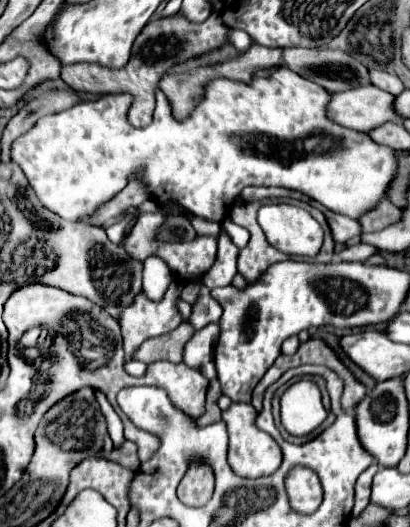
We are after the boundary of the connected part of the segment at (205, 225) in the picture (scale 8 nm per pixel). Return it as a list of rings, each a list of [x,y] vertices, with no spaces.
[[[187,214],[187,218],[189,218],[191,226],[197,230],[199,236],[215,236],[215,238],[219,236],[221,224],[217,224],[217,222],[207,222],[205,218],[193,218],[191,214]]]

